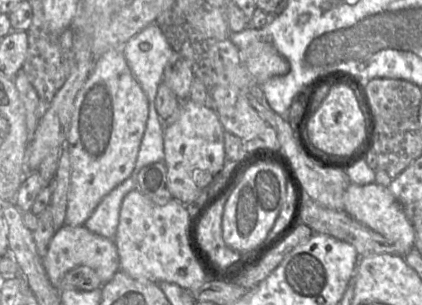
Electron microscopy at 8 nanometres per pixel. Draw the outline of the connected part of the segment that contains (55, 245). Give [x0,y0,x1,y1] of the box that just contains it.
[42,224,119,289]

